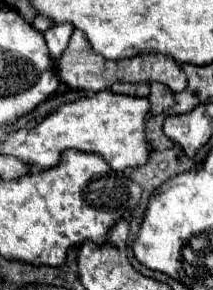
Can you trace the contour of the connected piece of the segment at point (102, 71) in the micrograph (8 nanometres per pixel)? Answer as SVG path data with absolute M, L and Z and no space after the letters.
M78 29L72 33L70 43L58 61L58 77L62 83L70 85L72 89L84 89L84 91L104 91L104 89L110 89L112 83L116 81L130 81L130 83L158 81L174 93L180 93L186 89L186 73L172 57L160 55L160 53L148 53L148 55L138 55L124 61L108 61L102 55L98 57L98 53L90 51L86 37Z

